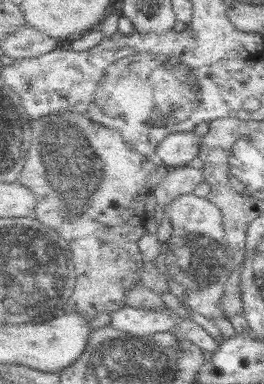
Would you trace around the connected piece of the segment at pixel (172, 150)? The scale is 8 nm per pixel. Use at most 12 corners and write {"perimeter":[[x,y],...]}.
{"perimeter":[[195,132],[166,136],[158,157],[170,169],[199,157]]}

